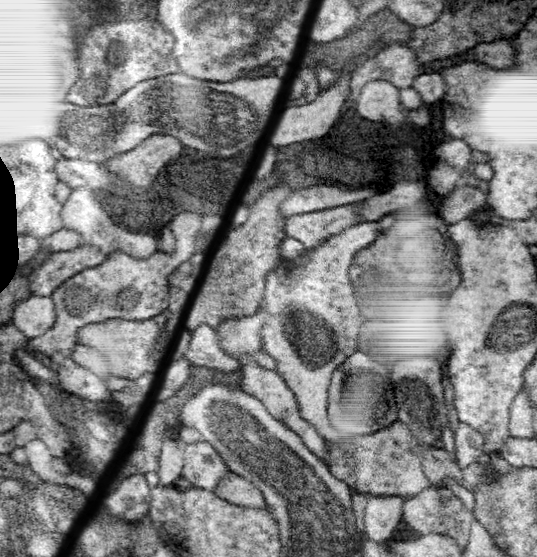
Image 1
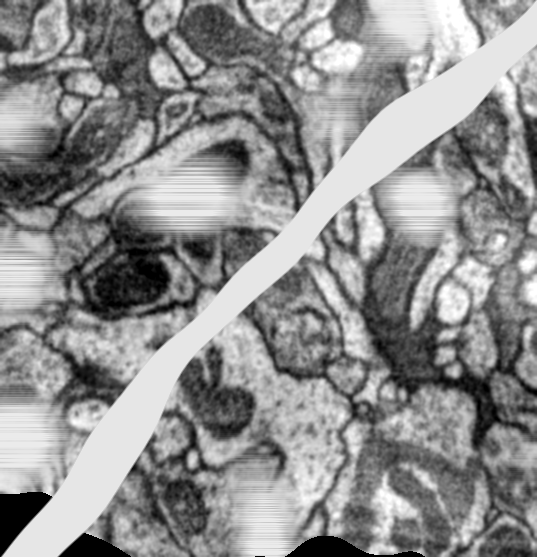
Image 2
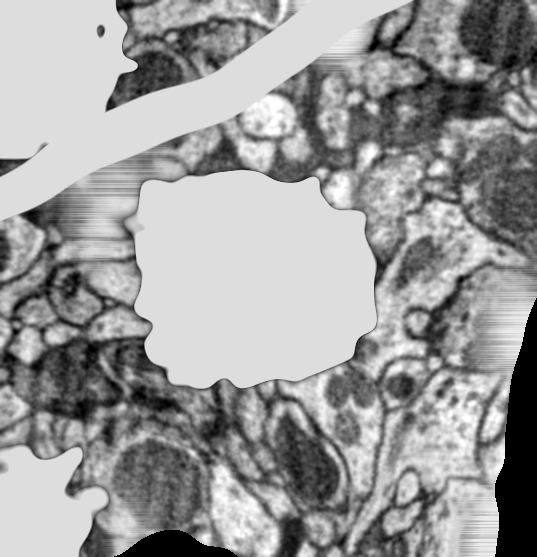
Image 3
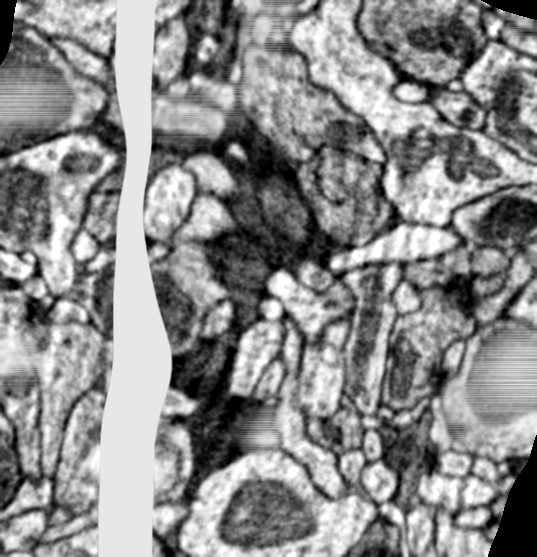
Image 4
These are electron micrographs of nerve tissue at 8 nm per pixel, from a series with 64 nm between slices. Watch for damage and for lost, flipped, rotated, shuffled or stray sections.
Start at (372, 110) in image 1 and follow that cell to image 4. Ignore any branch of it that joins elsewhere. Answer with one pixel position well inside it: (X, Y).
(168, 195)

